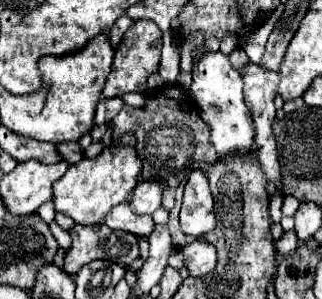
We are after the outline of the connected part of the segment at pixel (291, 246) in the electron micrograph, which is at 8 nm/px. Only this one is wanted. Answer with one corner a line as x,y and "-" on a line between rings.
293,230
285,232
285,234
283,234
283,238
281,238
281,240
277,240
277,244
275,244
275,248
277,248
281,254
291,254
297,246
299,246
299,238
295,236
295,232
293,232

